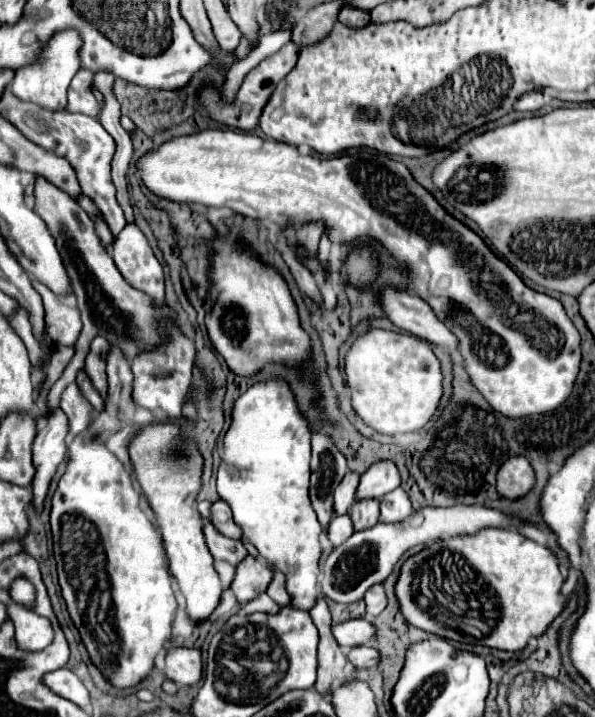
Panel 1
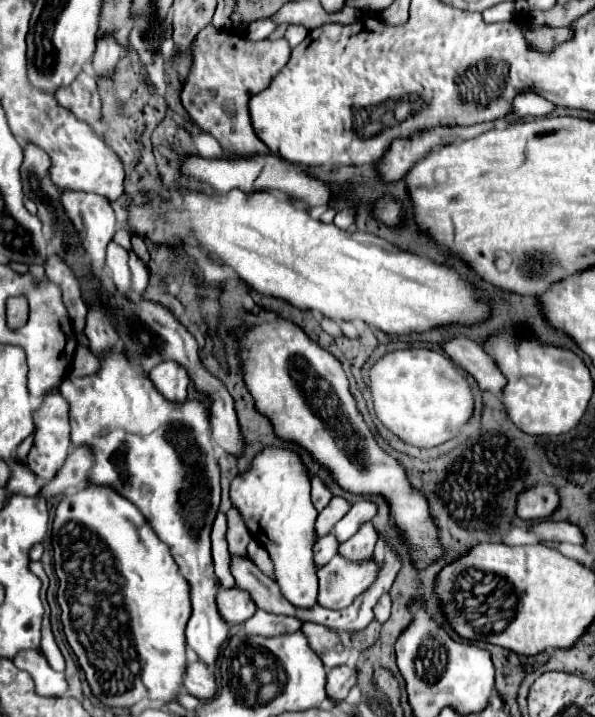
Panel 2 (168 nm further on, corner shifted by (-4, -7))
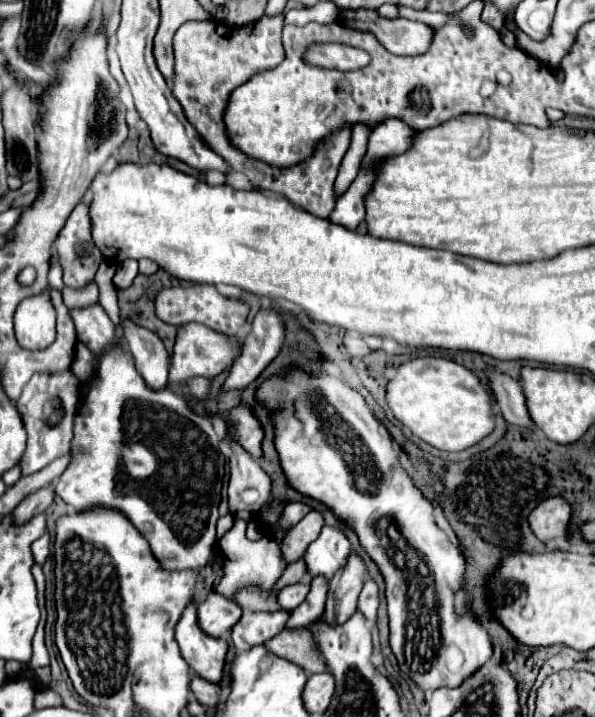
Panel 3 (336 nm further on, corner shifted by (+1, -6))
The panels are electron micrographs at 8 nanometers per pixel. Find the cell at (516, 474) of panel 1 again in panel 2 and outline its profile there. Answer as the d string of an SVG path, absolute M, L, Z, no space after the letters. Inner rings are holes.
M535 485L519 495L517 515L525 521L547 519L559 507L559 493L553 485Z

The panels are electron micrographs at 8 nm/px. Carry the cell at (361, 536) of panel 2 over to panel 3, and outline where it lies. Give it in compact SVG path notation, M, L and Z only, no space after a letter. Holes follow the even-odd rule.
M352 550L350 556L346 558L344 568L340 568L330 580L324 618L332 624L346 622L346 618L356 610L360 590L368 578L370 576L364 558Z

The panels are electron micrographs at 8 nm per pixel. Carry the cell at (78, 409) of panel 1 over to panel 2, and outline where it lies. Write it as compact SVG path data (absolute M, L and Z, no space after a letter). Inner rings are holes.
M111 347L99 355L99 371L87 377L67 377L61 383L61 395L69 401L69 417L71 417L71 443L75 447L87 445L95 449L93 467L89 471L87 481L93 485L109 485L121 497L129 499L149 521L151 529L157 537L169 547L175 563L179 565L181 575L191 585L191 603L193 613L187 623L187 645L197 653L197 657L213 667L219 655L221 643L229 635L229 625L221 619L215 595L219 589L219 581L213 573L211 559L211 525L219 511L219 461L217 451L211 441L211 423L209 423L209 399L187 399L185 403L169 403L155 391L153 381L145 371L133 367L129 359L125 359L125 351Z

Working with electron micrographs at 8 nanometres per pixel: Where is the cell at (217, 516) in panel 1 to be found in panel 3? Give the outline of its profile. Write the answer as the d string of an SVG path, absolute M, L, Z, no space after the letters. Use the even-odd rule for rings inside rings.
M234 518L234 526L218 540L218 550L224 560L224 576L216 590L226 598L234 598L236 590L240 590L240 586L246 586L246 584L264 586L264 588L276 586L276 582L280 580L282 572L288 566L288 562L284 562L282 558L280 548L276 546L276 542L272 542L272 538L264 536L258 542L252 542L246 538L246 528L248 528L246 520Z

